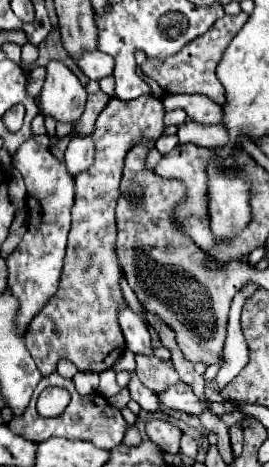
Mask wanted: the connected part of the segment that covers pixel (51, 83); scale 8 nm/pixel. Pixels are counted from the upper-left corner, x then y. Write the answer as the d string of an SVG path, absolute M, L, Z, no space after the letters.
M51 59L47 63L47 79L43 91L37 99L45 115L55 117L57 121L75 123L85 109L87 91L67 65Z

